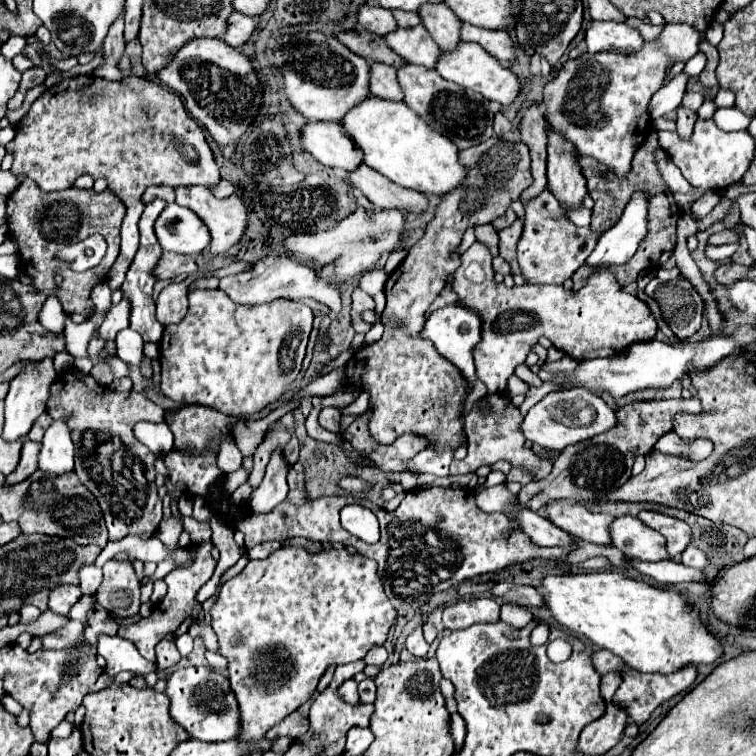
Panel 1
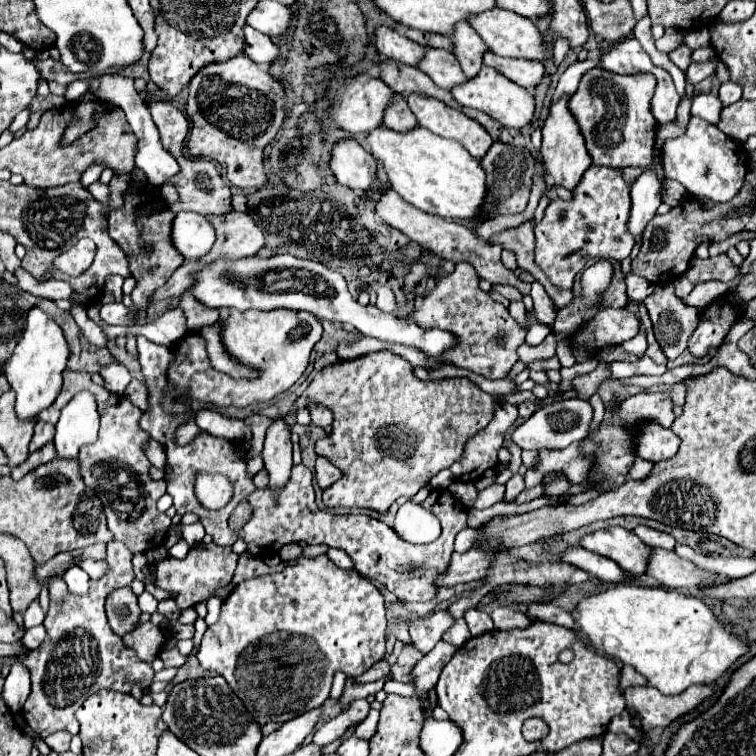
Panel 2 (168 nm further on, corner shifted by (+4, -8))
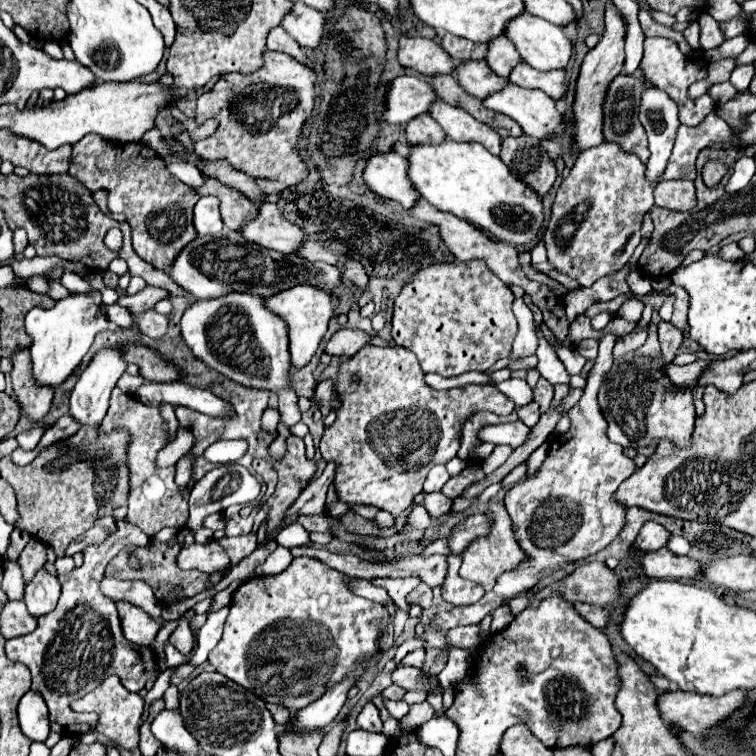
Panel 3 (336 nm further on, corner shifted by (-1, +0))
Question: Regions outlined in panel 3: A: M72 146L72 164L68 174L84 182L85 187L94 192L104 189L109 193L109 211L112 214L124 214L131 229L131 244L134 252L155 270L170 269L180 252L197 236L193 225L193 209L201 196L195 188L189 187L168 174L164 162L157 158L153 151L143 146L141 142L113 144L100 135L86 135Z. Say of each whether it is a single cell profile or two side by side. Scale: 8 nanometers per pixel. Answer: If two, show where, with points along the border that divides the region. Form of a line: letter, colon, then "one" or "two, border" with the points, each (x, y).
A: one

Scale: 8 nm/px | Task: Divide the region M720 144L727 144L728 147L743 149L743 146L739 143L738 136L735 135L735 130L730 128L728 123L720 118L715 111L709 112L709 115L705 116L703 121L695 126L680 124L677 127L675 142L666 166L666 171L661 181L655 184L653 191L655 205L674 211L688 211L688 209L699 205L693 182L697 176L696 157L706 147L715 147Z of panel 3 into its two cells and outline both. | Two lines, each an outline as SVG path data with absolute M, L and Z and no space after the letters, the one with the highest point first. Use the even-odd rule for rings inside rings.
M709 112L701 123L695 126L680 124L666 171L661 180L696 179L698 153L706 147L727 144L728 147L743 149L735 130L715 112Z
M661 180L655 184L653 196L655 205L674 211L688 211L699 205L693 180Z

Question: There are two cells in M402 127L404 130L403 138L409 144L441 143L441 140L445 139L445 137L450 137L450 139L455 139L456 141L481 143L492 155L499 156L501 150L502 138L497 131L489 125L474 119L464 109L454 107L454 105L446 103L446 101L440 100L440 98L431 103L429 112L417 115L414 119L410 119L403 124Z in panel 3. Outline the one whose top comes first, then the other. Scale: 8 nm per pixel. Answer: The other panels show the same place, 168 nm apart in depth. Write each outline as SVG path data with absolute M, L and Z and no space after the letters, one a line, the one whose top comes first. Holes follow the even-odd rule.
M437 98L431 103L429 114L442 127L446 137L456 141L481 143L489 153L499 156L502 144L500 134L489 125L474 119L464 109Z
M429 112L417 115L402 125L404 139L409 144L441 143L446 134L435 119L430 117Z

